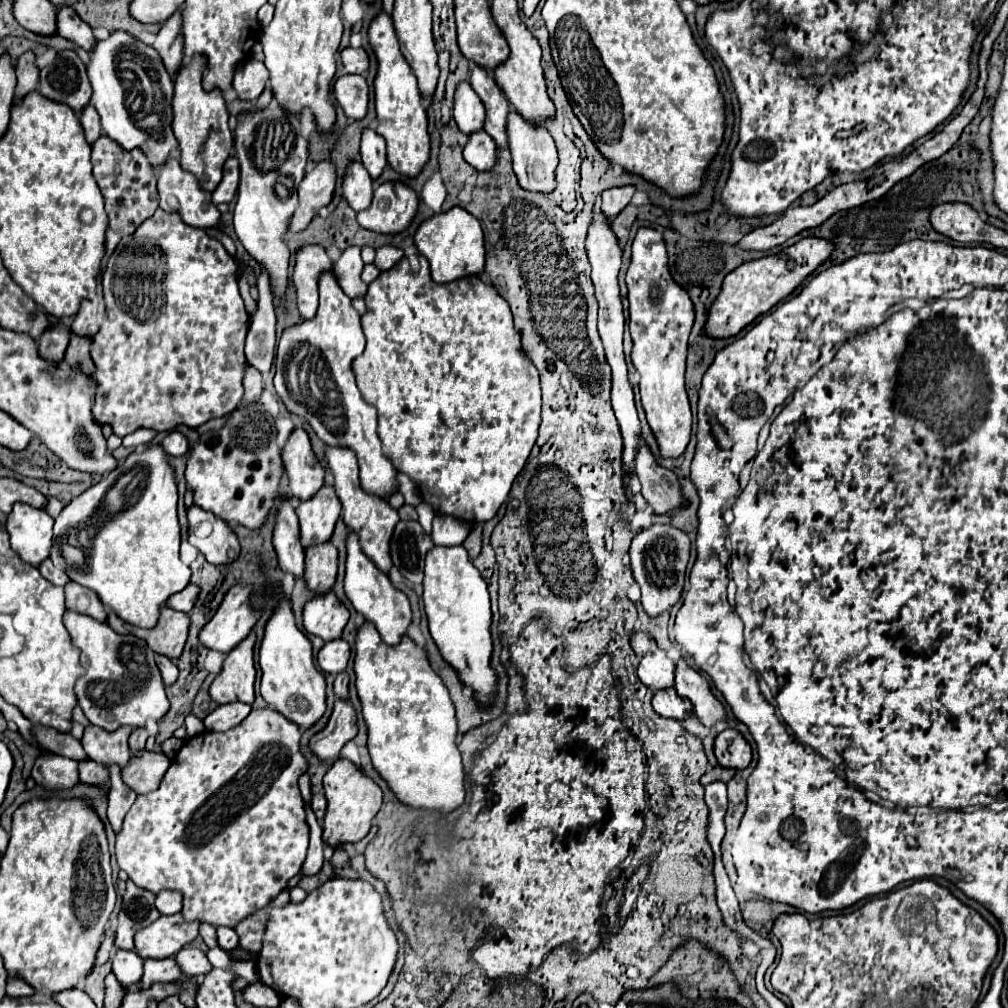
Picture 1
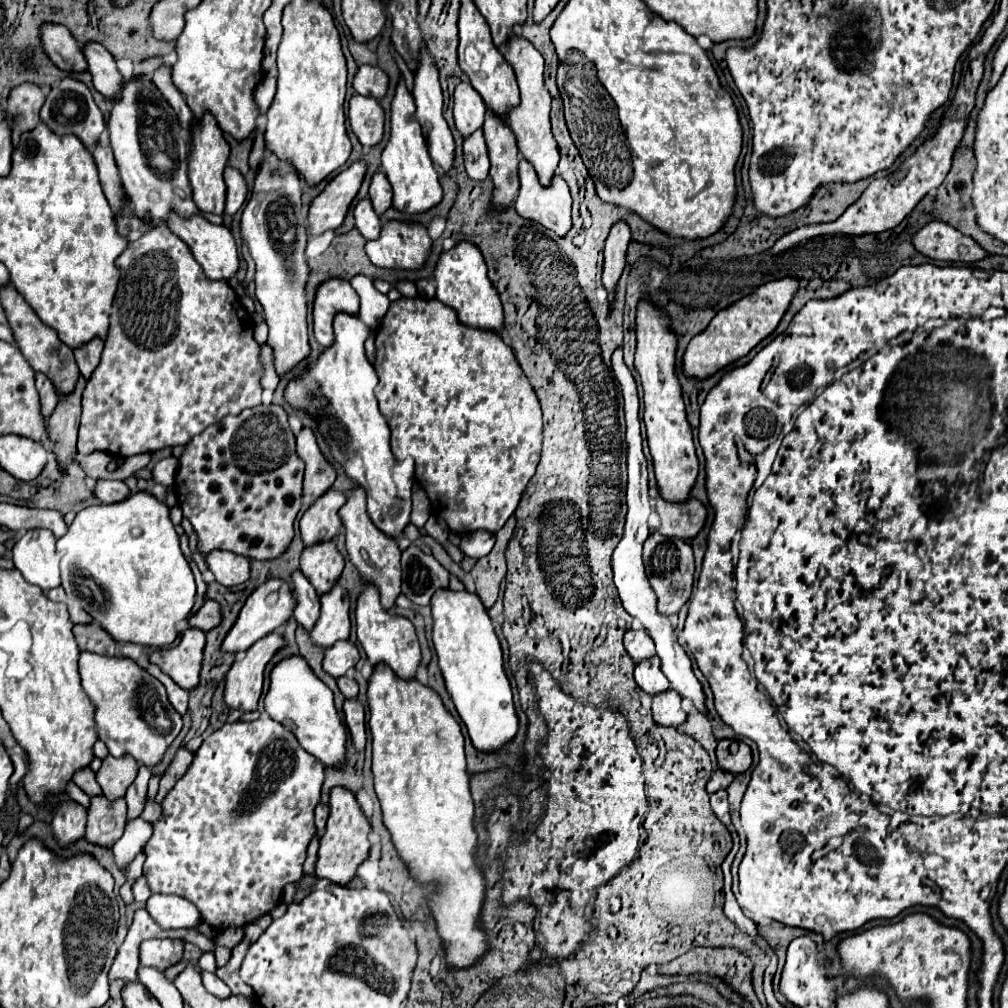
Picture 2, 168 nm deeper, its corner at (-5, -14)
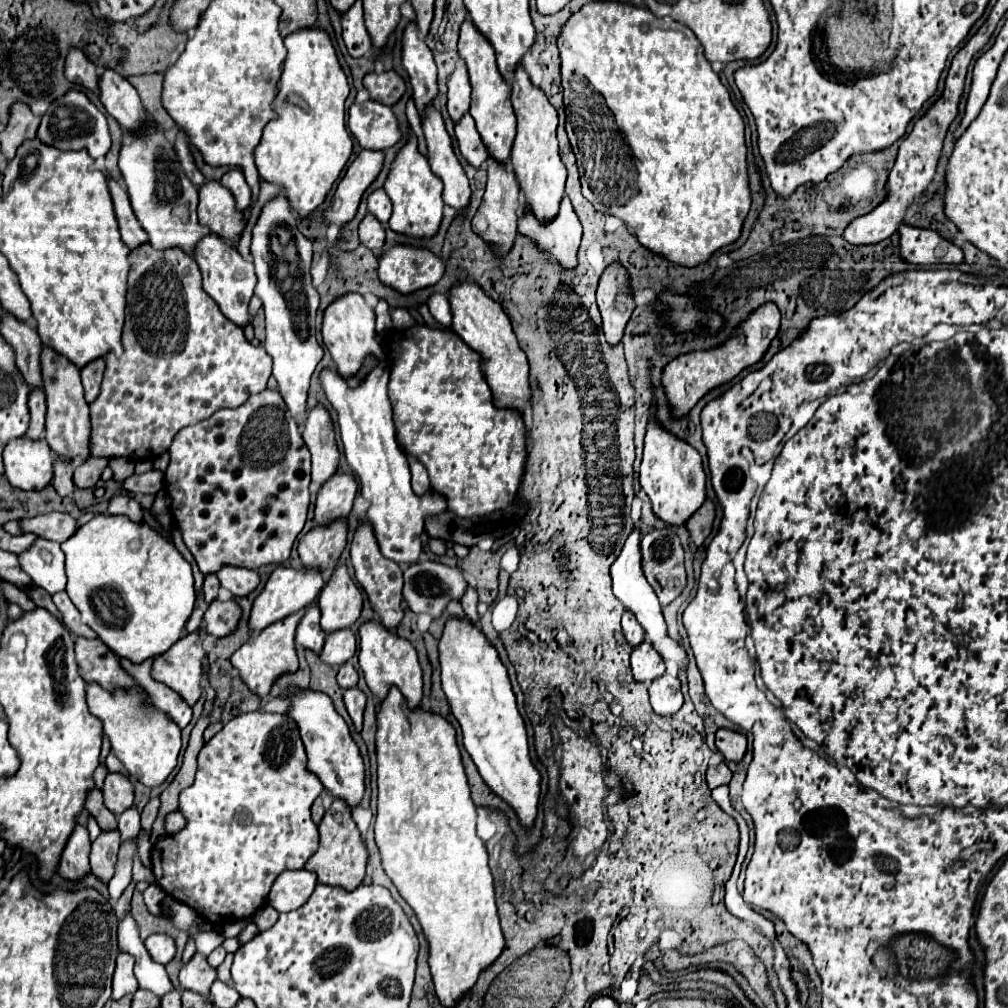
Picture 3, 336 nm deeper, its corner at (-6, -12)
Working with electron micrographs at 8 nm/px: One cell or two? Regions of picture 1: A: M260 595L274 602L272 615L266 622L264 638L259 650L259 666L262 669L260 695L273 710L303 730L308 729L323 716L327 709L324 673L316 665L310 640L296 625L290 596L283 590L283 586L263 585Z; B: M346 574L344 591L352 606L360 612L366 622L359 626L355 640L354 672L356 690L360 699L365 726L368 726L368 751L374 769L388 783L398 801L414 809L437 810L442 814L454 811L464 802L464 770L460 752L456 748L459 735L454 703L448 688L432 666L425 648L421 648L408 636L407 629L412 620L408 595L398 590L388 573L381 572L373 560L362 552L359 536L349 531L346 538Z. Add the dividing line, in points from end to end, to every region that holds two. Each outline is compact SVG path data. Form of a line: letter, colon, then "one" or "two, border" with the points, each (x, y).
A: one
B: two, border (366, 621), (369, 620), (374, 624), (380, 637), (388, 645), (396, 644), (405, 633)

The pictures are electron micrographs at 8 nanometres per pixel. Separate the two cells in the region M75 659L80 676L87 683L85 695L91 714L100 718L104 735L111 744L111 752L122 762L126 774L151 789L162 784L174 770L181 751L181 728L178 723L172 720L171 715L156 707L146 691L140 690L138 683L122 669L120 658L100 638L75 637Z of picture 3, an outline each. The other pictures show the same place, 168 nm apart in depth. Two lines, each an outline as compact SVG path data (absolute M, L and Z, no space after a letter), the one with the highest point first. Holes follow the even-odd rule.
M75 637L75 659L86 683L96 682L107 690L139 688L138 683L122 669L120 658L100 638Z
M88 682L85 692L91 714L100 718L104 735L111 744L111 752L122 762L126 774L151 789L162 784L174 770L181 751L181 728L178 723L156 707L150 695L140 688L107 690L101 684Z

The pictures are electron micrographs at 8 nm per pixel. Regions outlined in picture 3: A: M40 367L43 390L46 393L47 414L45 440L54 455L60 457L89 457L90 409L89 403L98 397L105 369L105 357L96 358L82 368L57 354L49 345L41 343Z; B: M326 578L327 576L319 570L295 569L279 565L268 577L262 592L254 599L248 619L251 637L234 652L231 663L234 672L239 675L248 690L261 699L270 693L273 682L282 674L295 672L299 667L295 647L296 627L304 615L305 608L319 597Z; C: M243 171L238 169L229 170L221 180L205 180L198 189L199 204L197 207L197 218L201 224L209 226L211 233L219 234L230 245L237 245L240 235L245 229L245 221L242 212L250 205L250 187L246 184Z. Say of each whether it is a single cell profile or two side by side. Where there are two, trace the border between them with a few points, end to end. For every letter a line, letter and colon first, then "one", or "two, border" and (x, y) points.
A: two, border (81, 368), (80, 380), (84, 399), (88, 403)
B: two, border (303, 611), (300, 609), (290, 613), (251, 635)
C: two, border (218, 181), (231, 193), (234, 206), (241, 213)

